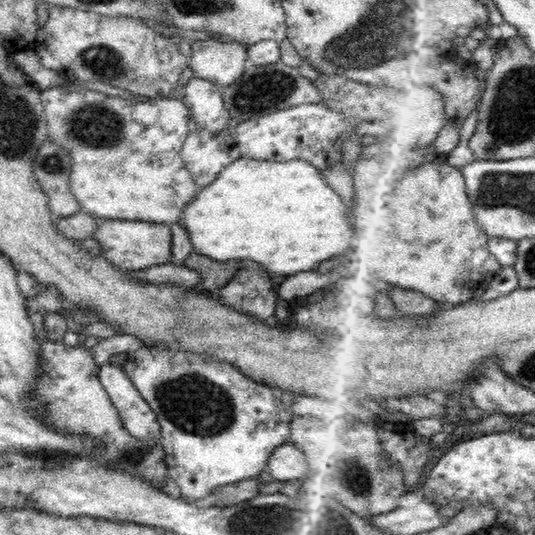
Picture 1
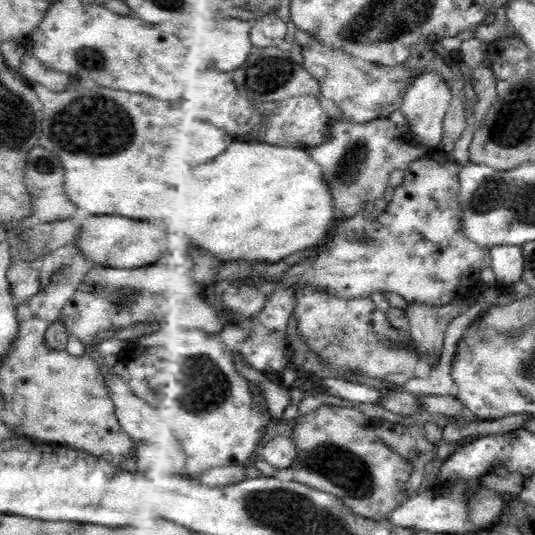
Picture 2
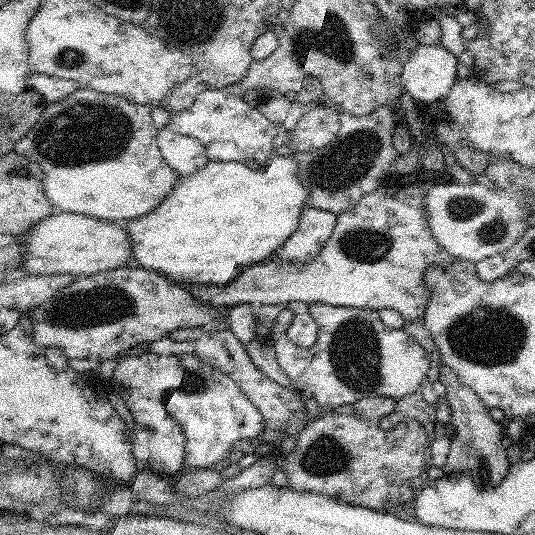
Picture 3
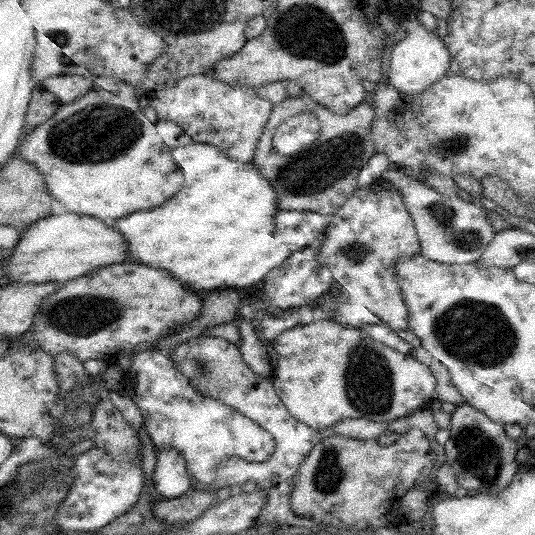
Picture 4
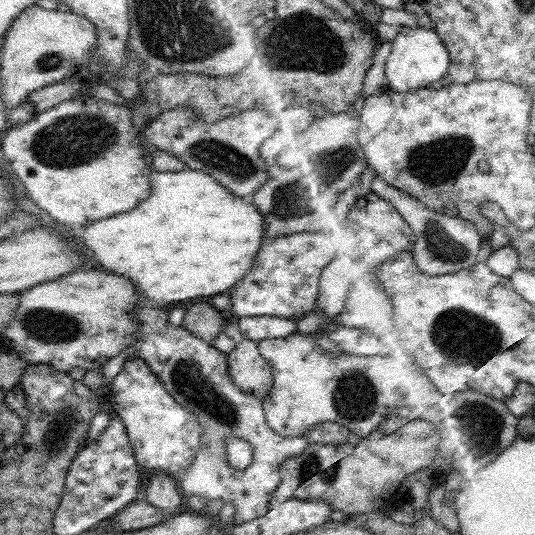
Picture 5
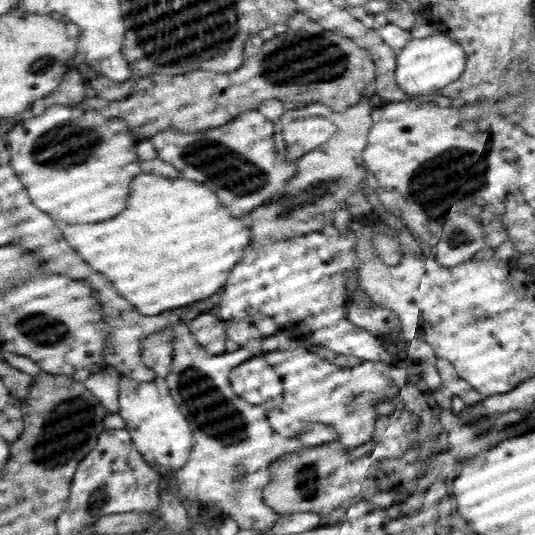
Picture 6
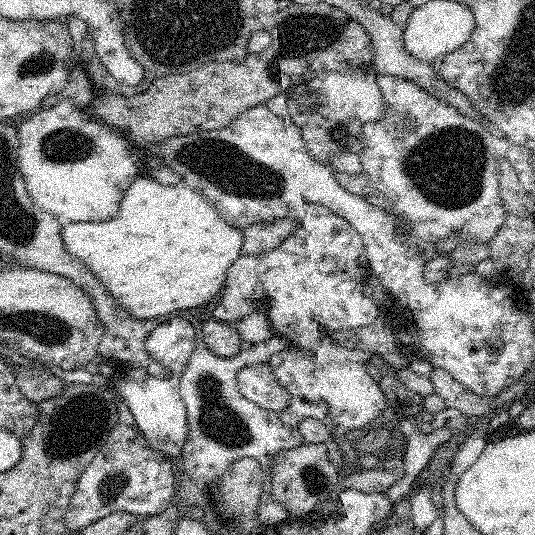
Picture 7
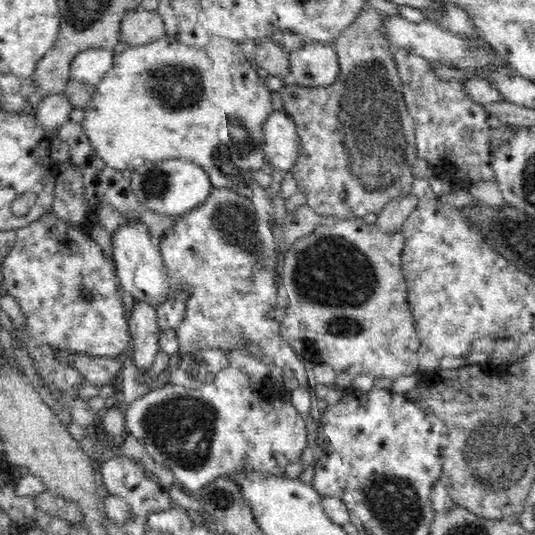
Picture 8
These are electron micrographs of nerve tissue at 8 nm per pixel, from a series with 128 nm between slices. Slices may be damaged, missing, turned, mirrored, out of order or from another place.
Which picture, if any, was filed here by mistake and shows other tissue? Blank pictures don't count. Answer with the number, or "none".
8

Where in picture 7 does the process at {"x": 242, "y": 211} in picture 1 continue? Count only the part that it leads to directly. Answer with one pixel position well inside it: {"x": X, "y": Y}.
{"x": 169, "y": 251}

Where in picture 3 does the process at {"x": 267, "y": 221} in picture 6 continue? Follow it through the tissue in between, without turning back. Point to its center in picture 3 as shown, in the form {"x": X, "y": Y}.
{"x": 337, "y": 176}

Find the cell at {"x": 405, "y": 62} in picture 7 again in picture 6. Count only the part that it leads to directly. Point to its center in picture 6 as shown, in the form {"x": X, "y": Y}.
{"x": 312, "y": 0}

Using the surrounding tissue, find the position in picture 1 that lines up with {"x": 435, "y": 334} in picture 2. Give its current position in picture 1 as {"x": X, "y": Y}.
{"x": 436, "y": 333}

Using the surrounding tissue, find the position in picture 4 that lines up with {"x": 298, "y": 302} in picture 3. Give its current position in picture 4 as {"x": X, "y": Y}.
{"x": 304, "y": 320}

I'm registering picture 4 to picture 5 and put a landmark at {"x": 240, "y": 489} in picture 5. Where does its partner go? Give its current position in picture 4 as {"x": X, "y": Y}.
{"x": 257, "y": 483}

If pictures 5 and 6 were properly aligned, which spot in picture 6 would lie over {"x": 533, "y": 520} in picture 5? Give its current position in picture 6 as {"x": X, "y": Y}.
{"x": 532, "y": 519}

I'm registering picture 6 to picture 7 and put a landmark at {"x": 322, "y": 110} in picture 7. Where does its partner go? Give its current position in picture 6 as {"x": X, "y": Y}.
{"x": 318, "y": 137}

